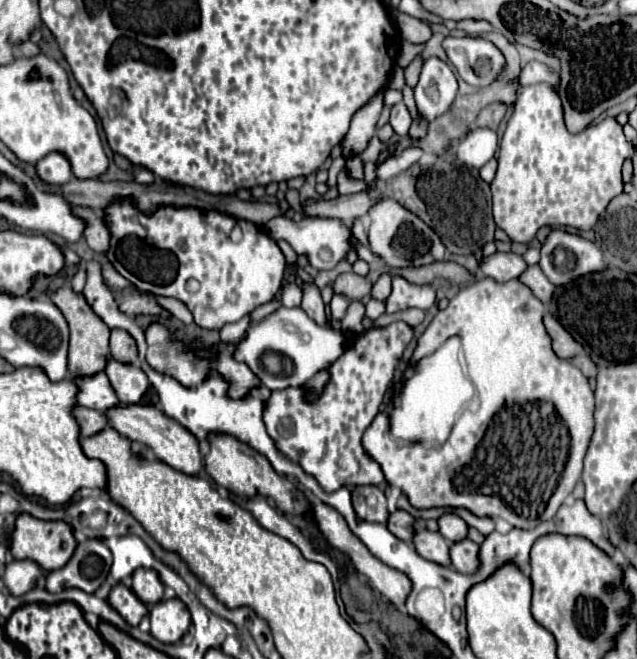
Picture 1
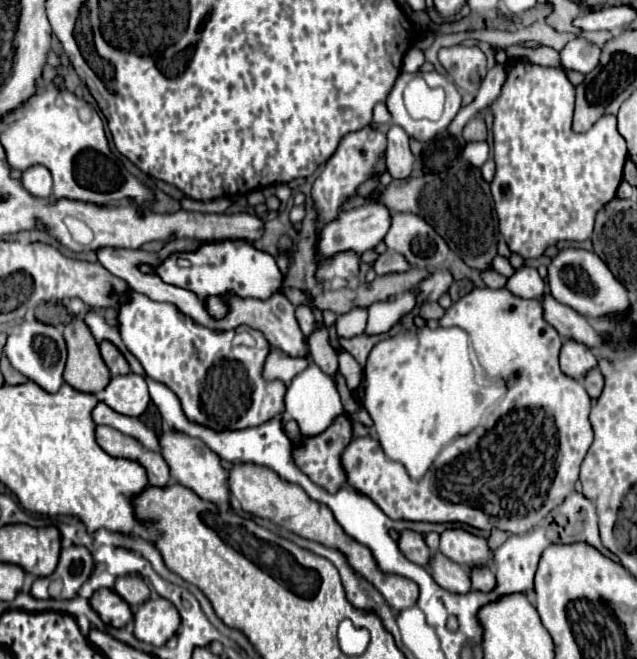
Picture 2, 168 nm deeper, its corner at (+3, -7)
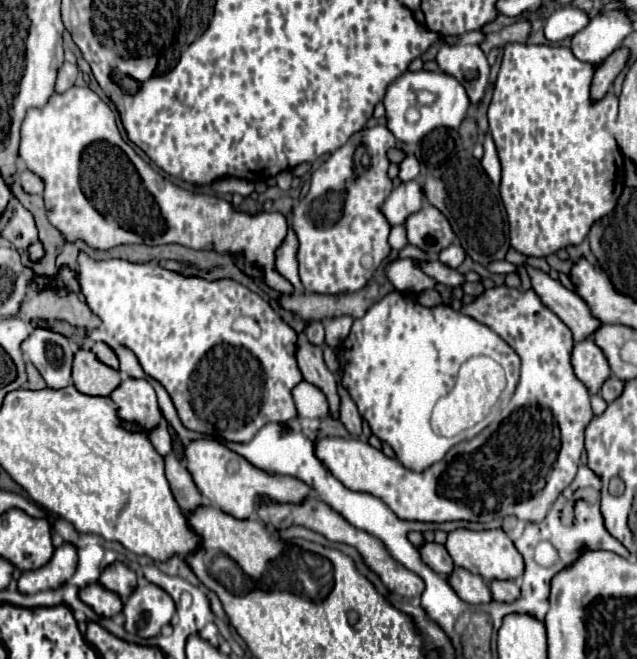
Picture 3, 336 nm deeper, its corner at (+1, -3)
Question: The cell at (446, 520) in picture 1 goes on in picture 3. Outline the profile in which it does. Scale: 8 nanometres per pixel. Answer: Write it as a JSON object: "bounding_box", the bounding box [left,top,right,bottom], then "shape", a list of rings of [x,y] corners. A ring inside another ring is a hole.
{"bounding_box":[445,529,523,581],"shape":[[[455,529],[449,533],[445,547],[457,567],[463,567],[475,575],[481,575],[485,581],[515,579],[517,575],[523,573],[523,557],[515,549],[513,541],[501,529],[489,529],[489,531]]]}

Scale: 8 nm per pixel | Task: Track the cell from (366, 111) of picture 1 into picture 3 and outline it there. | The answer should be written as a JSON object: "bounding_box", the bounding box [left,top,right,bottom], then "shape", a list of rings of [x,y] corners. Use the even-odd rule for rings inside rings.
{"bounding_box":[293,125,397,291],"shape":[[[385,125],[367,127],[313,171],[307,197],[293,209],[293,229],[299,237],[299,277],[307,291],[359,291],[389,255],[389,223],[379,207],[393,189],[387,177],[387,151],[395,145],[397,139]]]}

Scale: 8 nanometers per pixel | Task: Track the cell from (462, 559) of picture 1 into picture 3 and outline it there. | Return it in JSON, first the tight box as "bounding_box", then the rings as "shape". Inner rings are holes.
{"bounding_box":[489,579,519,601],"shape":[[[493,579],[493,583],[489,583],[489,589],[495,601],[515,601],[519,597],[519,587],[511,579]]]}

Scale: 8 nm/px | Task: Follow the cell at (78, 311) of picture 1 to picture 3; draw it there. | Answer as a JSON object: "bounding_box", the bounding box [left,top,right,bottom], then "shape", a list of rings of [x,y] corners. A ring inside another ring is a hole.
{"bounding_box":[73,349,121,397],"shape":[[[79,349],[73,359],[73,383],[85,395],[107,397],[121,383],[121,375],[105,367],[93,353]]]}

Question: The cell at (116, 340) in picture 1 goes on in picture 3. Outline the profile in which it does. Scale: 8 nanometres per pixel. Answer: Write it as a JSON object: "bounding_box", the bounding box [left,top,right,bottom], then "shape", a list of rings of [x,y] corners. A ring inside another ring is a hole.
{"bounding_box":[91,343,119,369],"shape":[[[95,343],[95,345],[91,347],[91,351],[93,351],[93,353],[97,355],[97,359],[103,361],[105,365],[109,365],[109,367],[113,367],[113,369],[119,369],[119,359],[117,359],[115,351],[113,351],[107,343]]]}

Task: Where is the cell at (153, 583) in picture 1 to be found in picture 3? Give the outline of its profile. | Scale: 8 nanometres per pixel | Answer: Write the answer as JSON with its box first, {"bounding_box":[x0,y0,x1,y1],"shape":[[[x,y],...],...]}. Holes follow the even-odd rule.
{"bounding_box":[99,561,137,601],"shape":[[[115,561],[113,565],[103,569],[103,573],[99,577],[99,583],[103,587],[107,587],[109,591],[117,593],[125,601],[125,599],[129,599],[129,595],[137,587],[137,575],[135,575],[133,569],[129,569],[121,561]]]}

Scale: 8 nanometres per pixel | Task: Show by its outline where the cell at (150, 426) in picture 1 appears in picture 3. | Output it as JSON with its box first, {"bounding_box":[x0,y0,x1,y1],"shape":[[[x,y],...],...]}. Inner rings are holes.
{"bounding_box":[183,439,309,519],"shape":[[[195,439],[193,443],[185,445],[183,457],[187,461],[189,473],[193,475],[193,481],[197,483],[197,489],[201,491],[201,495],[209,499],[211,505],[219,507],[221,511],[237,519],[247,519],[255,511],[257,495],[265,495],[267,499],[273,499],[279,503],[299,503],[309,495],[309,487],[305,483],[293,477],[269,475],[267,471],[253,467],[247,459],[227,449],[223,443],[215,439]]]}

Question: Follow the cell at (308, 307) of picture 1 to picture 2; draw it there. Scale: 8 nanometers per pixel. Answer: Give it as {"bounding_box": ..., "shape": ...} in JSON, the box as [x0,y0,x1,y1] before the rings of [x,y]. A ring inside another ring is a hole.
{"bounding_box":[307,325,339,379],"shape":[[[317,325],[315,335],[311,335],[311,339],[307,339],[307,341],[311,343],[311,359],[313,359],[313,363],[315,363],[323,373],[327,373],[329,377],[335,379],[335,375],[339,373],[339,363],[337,363],[337,355],[335,355],[335,351],[333,351],[333,347],[329,345],[327,329]]]}

